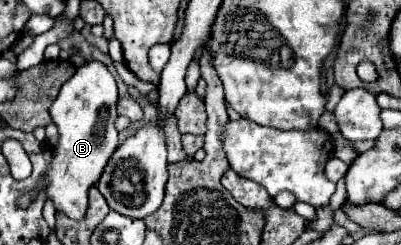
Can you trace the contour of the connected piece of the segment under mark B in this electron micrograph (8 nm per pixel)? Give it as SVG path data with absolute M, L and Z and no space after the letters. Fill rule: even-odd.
M85 62L77 66L71 80L63 84L51 106L51 118L59 128L59 142L53 148L53 162L45 172L43 184L47 198L69 218L81 220L87 210L87 190L97 184L109 156L117 148L117 130L113 126L117 112L117 84L103 62Z

